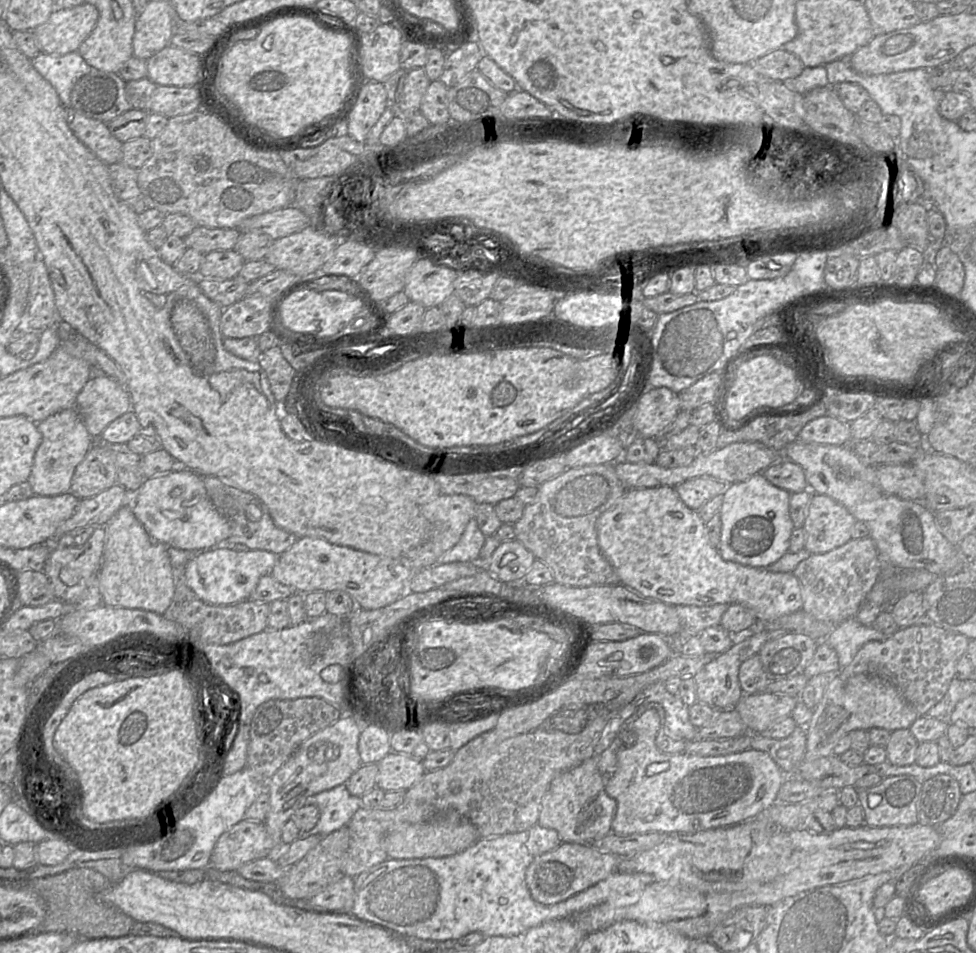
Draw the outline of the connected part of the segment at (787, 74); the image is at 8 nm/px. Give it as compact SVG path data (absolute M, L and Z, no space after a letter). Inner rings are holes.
M784 49L774 50L748 64L752 64L754 69L764 77L779 81L796 78L804 70L802 61Z

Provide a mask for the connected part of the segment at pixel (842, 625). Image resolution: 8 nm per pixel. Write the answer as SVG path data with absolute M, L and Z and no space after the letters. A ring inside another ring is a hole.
M854 616L838 623L828 634L826 640L836 651L840 670L842 670L850 664L865 643L885 640L888 636L873 626L861 624Z

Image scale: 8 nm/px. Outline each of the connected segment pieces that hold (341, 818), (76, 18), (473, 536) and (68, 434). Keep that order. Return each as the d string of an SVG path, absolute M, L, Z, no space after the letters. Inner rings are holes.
M345 784L320 792L306 799L305 805L314 805L319 809L320 818L316 826L300 837L328 835L347 826L353 815L362 807L360 797L349 793Z
M87 2L69 9L55 7L47 21L32 31L40 53L61 56L78 51L98 18L98 9Z
M473 517L467 524L460 540L448 552L446 552L438 563L469 562L479 557L481 548L486 537L480 531L476 519Z
M75 407L59 411L36 423L42 434L42 443L36 450L28 478L33 494L55 496L70 492L74 471L95 443L96 438L89 434Z

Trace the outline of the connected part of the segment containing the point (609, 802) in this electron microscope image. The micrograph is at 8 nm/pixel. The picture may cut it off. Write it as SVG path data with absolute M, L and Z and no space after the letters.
M598 756L562 771L550 783L541 804L538 824L555 830L562 842L592 845L611 832L617 802L605 791L605 779L598 769Z

